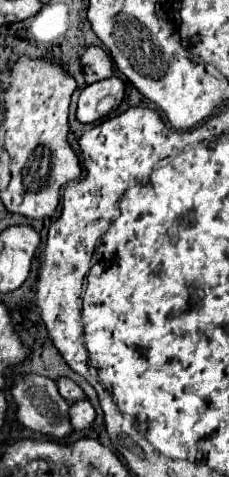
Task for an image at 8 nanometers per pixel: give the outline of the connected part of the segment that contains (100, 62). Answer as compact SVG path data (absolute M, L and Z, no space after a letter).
M86 47L82 57L80 57L80 65L84 71L84 79L86 83L94 83L100 79L106 79L112 75L112 61L110 57L104 53L104 49L100 47Z

